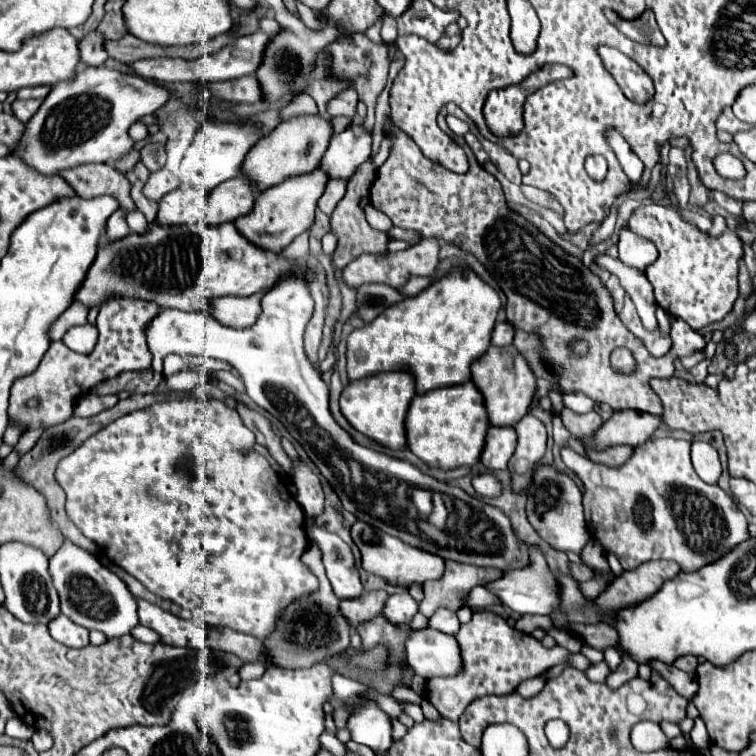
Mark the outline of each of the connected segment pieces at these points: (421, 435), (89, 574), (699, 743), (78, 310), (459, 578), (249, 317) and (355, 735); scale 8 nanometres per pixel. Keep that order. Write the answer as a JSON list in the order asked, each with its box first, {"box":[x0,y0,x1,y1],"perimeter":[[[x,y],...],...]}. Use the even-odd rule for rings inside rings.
[{"box":[405,382,491,470],"perimeter":[[[467,382],[457,384],[455,388],[437,388],[435,392],[427,392],[427,396],[415,396],[409,406],[405,426],[407,442],[415,456],[433,468],[451,470],[479,462],[491,424],[487,418],[483,394],[473,382]]]},{"box":[49,540,139,638],"perimeter":[[[65,540],[63,546],[49,558],[49,574],[61,598],[61,612],[75,624],[89,630],[99,630],[107,638],[125,636],[139,624],[137,600],[129,592],[127,584],[87,550]],[[81,582],[87,582],[89,588],[83,590]]]},{"box":[691,718,709,750],"perimeter":[[[702,718],[694,719],[693,730],[691,730],[691,742],[695,750],[703,750],[709,746],[709,735]]]},{"box":[51,304,87,342],"perimeter":[[[71,304],[71,308],[67,308],[67,312],[63,312],[63,316],[59,316],[59,320],[55,320],[55,324],[51,324],[51,342],[61,340],[63,334],[79,324],[87,322],[87,308],[83,308],[81,304]]]},{"box":[421,560,501,616],"perimeter":[[[453,560],[445,562],[445,574],[437,582],[425,582],[425,598],[421,602],[421,614],[433,616],[437,608],[447,608],[457,612],[461,608],[461,598],[473,586],[483,586],[501,576],[495,568],[477,568],[471,564],[459,564]]]},{"box":[211,294,261,328],"perimeter":[[[253,294],[247,298],[219,298],[213,302],[215,310],[211,310],[211,316],[219,320],[225,326],[231,328],[247,328],[255,324],[255,318],[259,316],[259,300],[261,296]]]},{"box":[347,698,393,754],"perimeter":[[[353,698],[349,710],[355,712],[347,724],[351,740],[369,746],[375,754],[385,754],[393,744],[389,716],[381,712],[375,702],[365,698]]]}]

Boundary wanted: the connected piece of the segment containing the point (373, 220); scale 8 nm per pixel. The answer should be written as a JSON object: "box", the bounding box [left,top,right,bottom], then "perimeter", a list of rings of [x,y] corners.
{"box":[363,204,393,233],"perimeter":[[[371,204],[365,206],[363,212],[365,212],[365,218],[371,227],[386,233],[393,227],[391,220],[377,208],[371,208]]]}

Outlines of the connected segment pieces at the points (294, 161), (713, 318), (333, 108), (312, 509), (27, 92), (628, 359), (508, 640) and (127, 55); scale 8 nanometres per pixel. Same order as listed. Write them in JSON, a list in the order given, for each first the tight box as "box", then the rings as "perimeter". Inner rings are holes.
[{"box":[241,114,333,190],"perimeter":[[[305,114],[305,116],[295,116],[285,122],[281,122],[273,132],[263,136],[247,154],[241,172],[255,184],[257,190],[271,188],[273,184],[281,184],[287,180],[287,176],[299,176],[305,172],[313,172],[333,136],[333,126],[329,118],[323,118],[319,114]]]},{"box":[629,206,743,328],"perimeter":[[[663,206],[637,208],[629,218],[629,228],[653,242],[659,250],[659,258],[647,266],[645,276],[653,284],[657,304],[663,310],[683,318],[691,328],[705,328],[707,324],[723,320],[733,310],[739,296],[739,260],[743,258],[743,242],[733,230],[725,230],[719,238],[711,238],[695,224],[685,222],[677,212]],[[713,252],[721,258],[717,268],[711,262]]]},{"box":[327,86,359,118],"perimeter":[[[351,86],[351,88],[339,92],[335,98],[331,98],[327,102],[327,114],[331,118],[335,118],[335,116],[355,116],[357,102],[359,102],[357,100],[357,90]]]},{"box":[293,462,325,518],"perimeter":[[[295,462],[293,466],[295,466],[293,484],[295,484],[297,490],[299,490],[297,502],[299,502],[299,506],[303,508],[303,512],[305,512],[307,518],[317,518],[317,516],[323,512],[323,502],[325,502],[321,482],[319,482],[319,478],[309,470],[307,464]]]},{"box":[17,86,51,98],"perimeter":[[[37,86],[37,88],[23,88],[21,92],[17,92],[19,98],[45,98],[51,92],[49,86]]]},{"box":[611,348,635,374],"perimeter":[[[615,348],[611,352],[611,368],[621,374],[631,374],[635,370],[635,358],[627,348]]]},{"box":[425,610,569,722],"perimeter":[[[491,610],[475,612],[471,622],[461,624],[459,632],[453,638],[459,642],[463,668],[455,676],[427,680],[425,692],[427,692],[427,700],[439,710],[439,714],[455,722],[475,698],[485,694],[507,696],[515,692],[523,680],[545,674],[549,668],[563,664],[569,656],[569,652],[561,646],[549,650],[533,636],[511,628],[499,614]]]},{"box":[105,34,169,64],"perimeter":[[[127,34],[123,40],[113,42],[113,40],[105,40],[105,50],[109,52],[111,58],[121,60],[125,64],[131,64],[135,60],[143,60],[143,58],[167,58],[167,50],[169,48],[161,48],[161,46],[153,46],[147,44],[139,38],[135,38],[133,34]]]}]

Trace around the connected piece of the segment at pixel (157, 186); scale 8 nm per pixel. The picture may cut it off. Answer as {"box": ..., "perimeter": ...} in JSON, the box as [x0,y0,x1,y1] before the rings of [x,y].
{"box":[143,168,179,200],"perimeter":[[[161,168],[161,170],[157,170],[157,172],[151,172],[151,176],[149,176],[143,192],[145,192],[145,196],[151,198],[151,200],[159,200],[159,198],[163,198],[167,192],[175,190],[177,186],[179,186],[179,180],[175,178],[175,174],[171,174],[167,168]]]}

